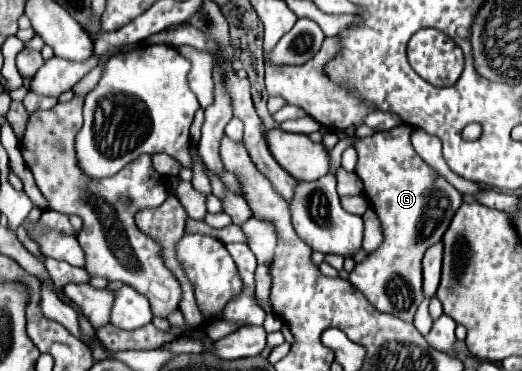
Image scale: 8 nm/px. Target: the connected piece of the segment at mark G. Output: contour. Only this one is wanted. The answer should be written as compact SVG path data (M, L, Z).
M397 126L361 138L354 145L358 155L355 172L363 180L365 194L381 220L385 240L349 274L349 282L357 286L379 312L393 314L405 322L413 322L423 300L421 258L429 246L443 238L463 202L461 194L417 156L409 140L411 130L413 128Z

